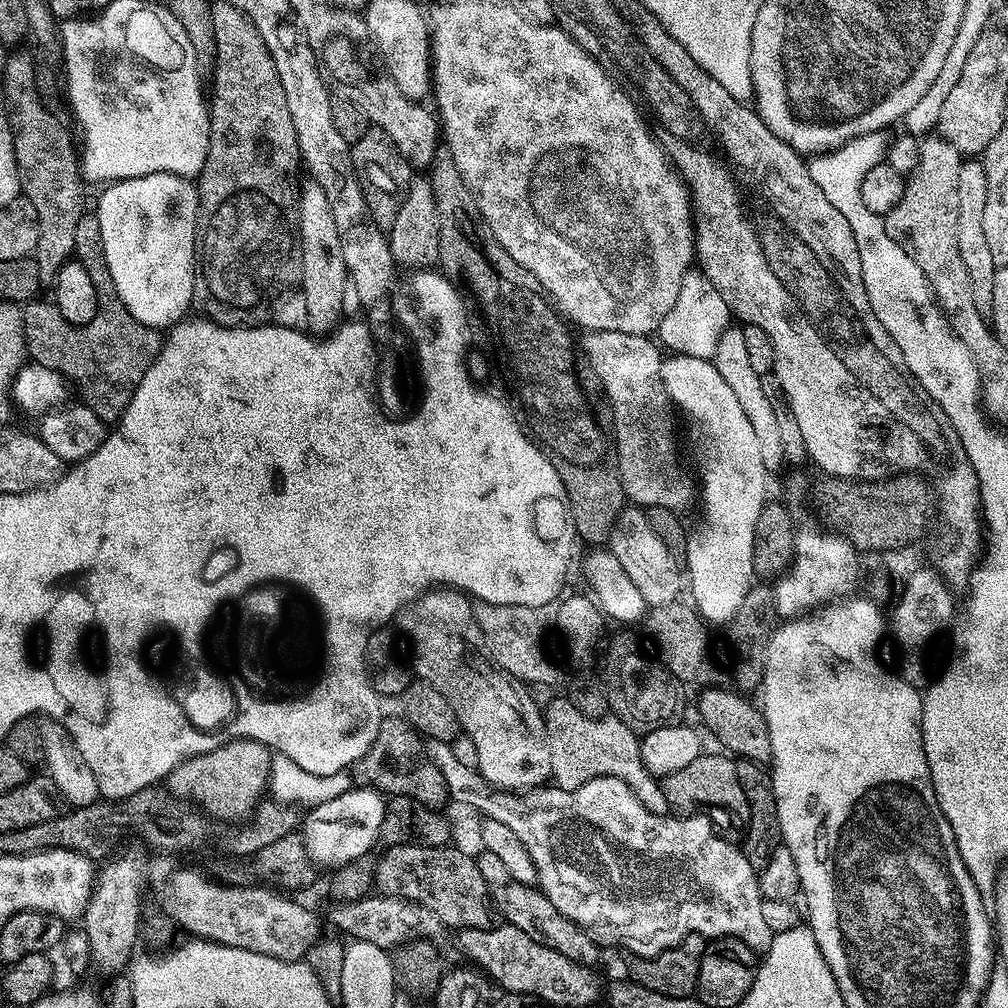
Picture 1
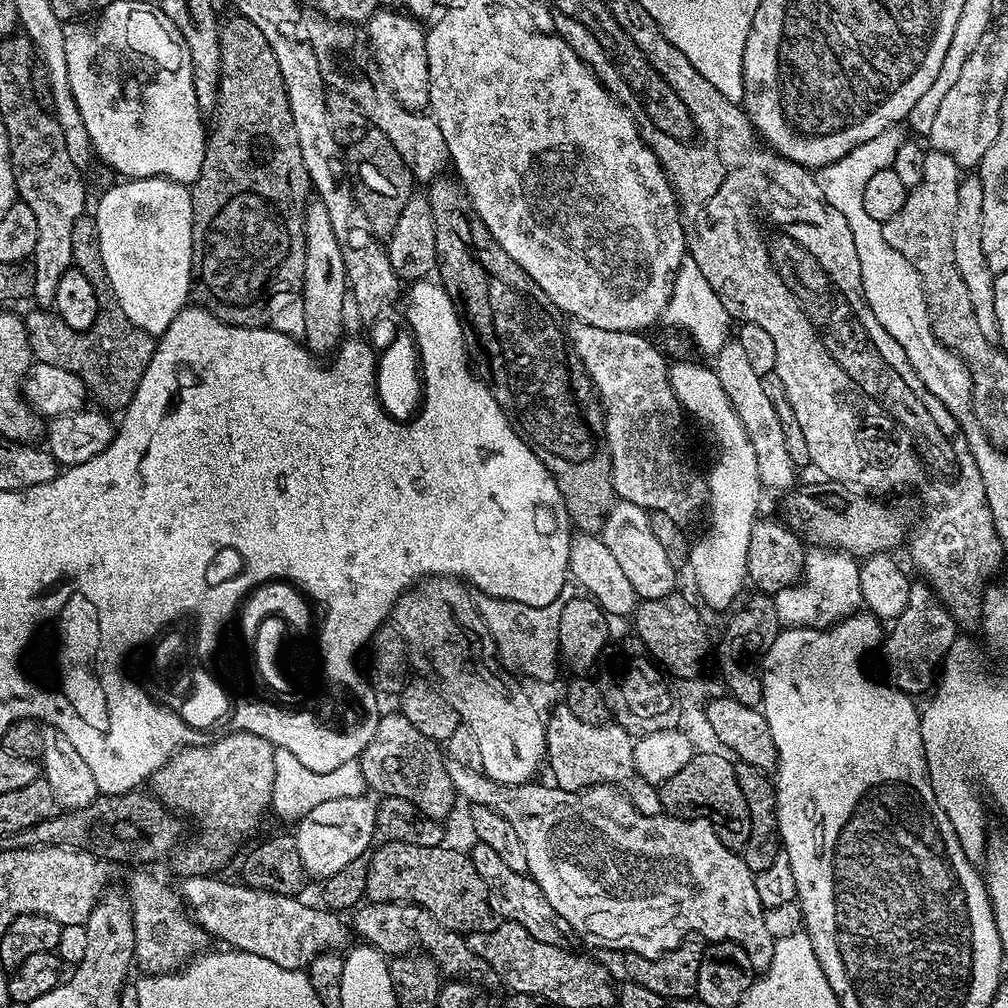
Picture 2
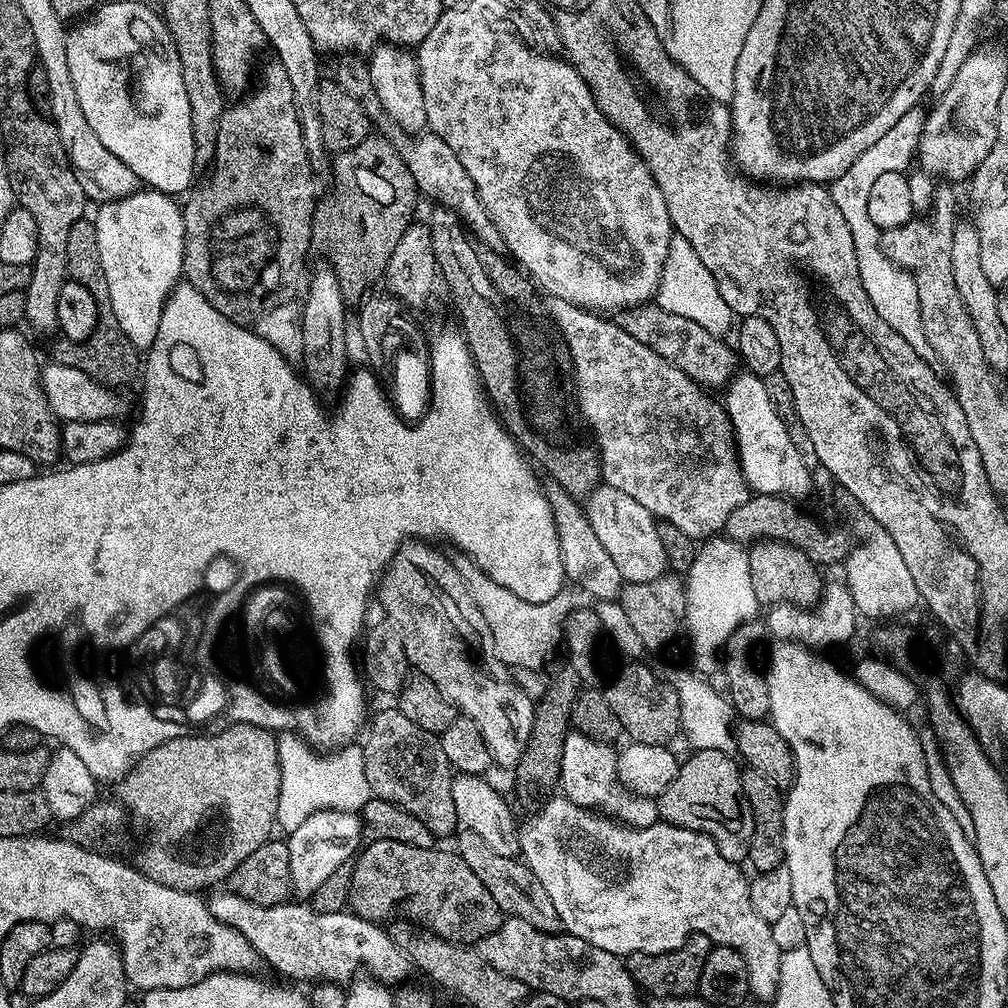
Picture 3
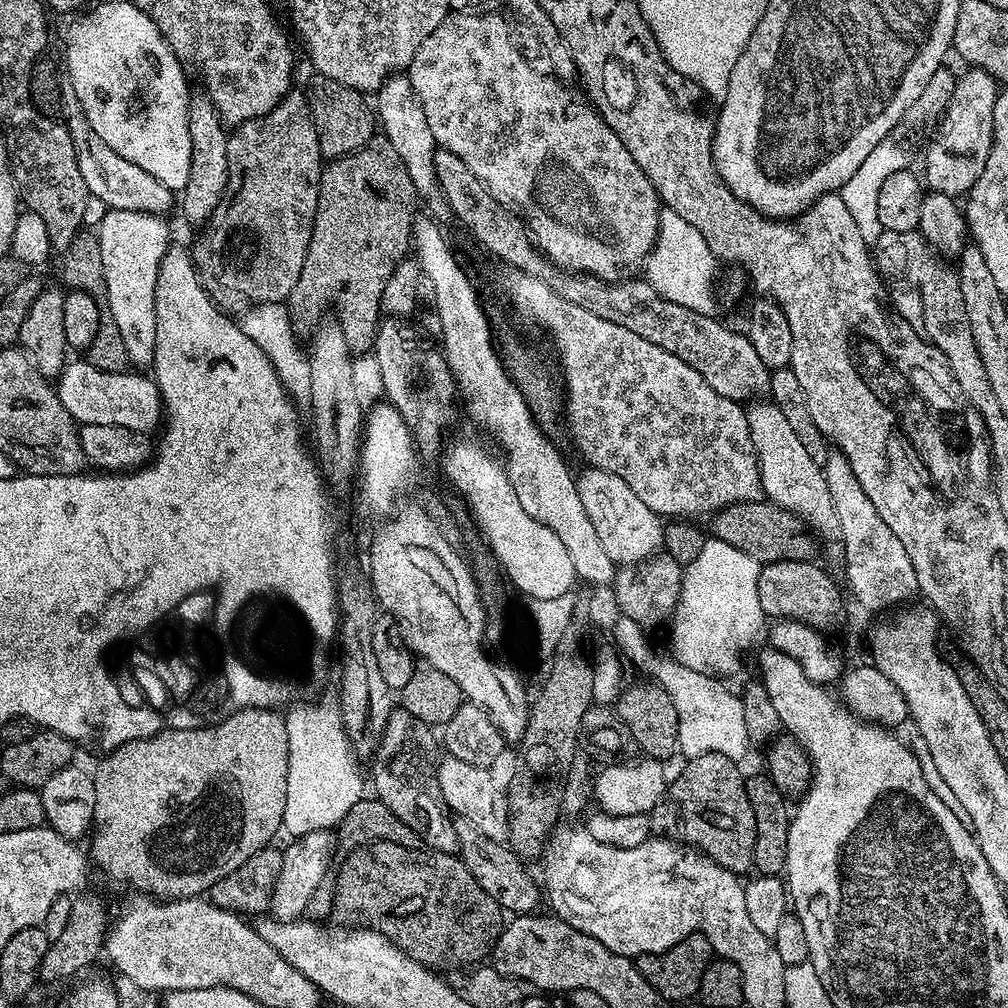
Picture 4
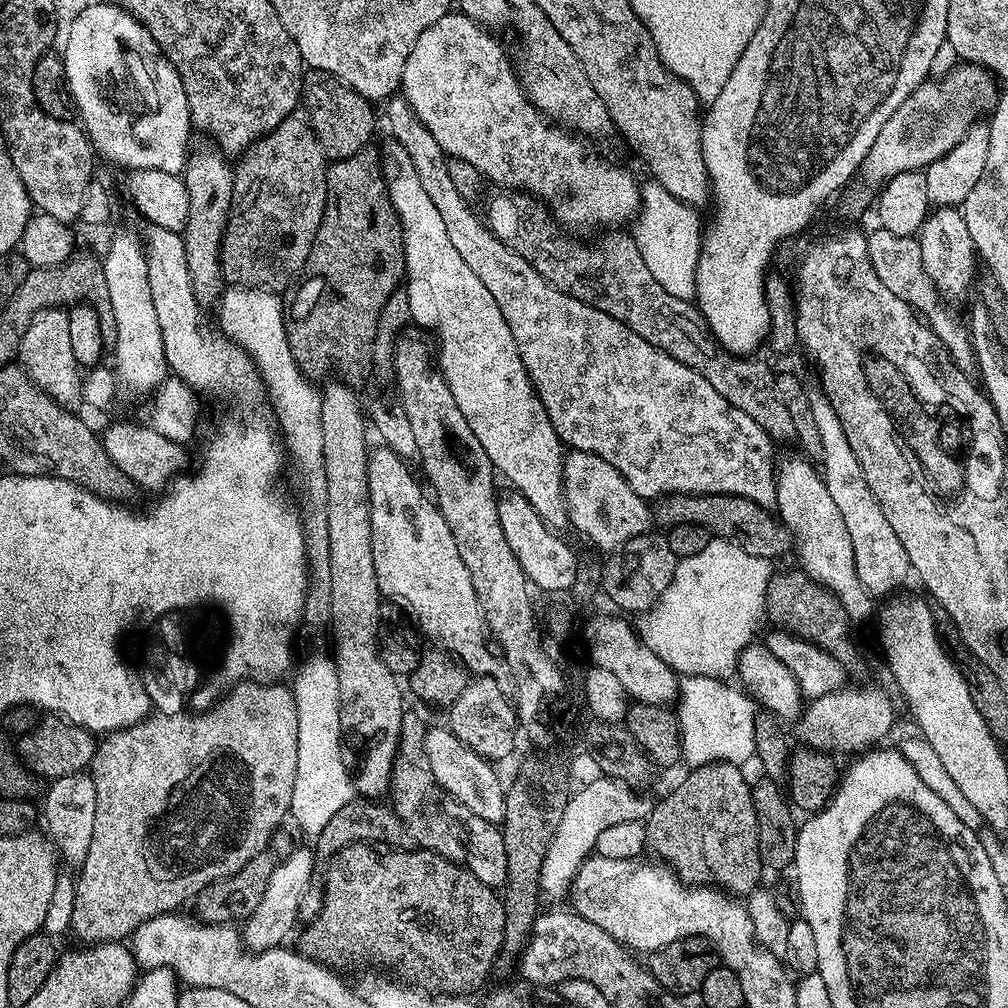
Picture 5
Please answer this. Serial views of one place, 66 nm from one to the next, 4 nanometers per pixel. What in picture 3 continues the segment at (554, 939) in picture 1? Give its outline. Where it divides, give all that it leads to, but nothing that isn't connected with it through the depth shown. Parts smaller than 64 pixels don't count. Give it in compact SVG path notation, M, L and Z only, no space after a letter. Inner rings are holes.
M466 830L461 834L463 835L459 838L458 846L456 846L457 855L461 856L466 862L466 866L481 879L486 890L490 891L494 902L498 904L500 912L507 917L522 918L524 922L530 923L543 932L556 932L561 929L562 925L550 896L527 864L515 857L502 858L486 845L486 842L482 842L482 838L478 838L470 831Z

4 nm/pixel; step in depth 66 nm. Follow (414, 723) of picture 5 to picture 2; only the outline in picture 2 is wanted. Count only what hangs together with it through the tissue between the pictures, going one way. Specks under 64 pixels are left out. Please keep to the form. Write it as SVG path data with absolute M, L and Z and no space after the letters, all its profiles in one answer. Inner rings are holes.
M398 710L385 711L374 730L374 738L370 738L358 757L362 777L372 792L381 792L381 797L412 804L422 816L444 822L458 804L458 797L446 774L445 757L436 748L437 741L426 738Z

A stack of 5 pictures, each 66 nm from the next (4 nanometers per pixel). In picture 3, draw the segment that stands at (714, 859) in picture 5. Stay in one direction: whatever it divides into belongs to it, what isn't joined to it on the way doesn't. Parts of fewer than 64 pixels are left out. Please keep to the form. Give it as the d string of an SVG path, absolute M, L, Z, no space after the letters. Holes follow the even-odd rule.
M722 750L693 751L688 761L676 769L676 777L658 797L660 820L679 828L689 828L711 838L718 846L722 858L737 862L747 861L750 834L754 834L754 818L742 794L741 765Z

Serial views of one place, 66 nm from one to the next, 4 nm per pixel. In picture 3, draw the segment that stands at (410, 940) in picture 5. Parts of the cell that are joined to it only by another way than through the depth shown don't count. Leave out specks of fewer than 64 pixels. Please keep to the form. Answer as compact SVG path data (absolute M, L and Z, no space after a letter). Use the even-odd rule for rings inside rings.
M372 840L363 845L351 868L347 907L364 920L388 922L401 916L411 920L413 925L420 927L421 924L424 927L421 929L427 930L433 936L440 936L443 940L453 940L456 944L472 946L482 938L486 938L486 934L498 930L498 926L506 919L481 879L466 866L463 858L452 850L443 852L439 846L419 848L406 842Z

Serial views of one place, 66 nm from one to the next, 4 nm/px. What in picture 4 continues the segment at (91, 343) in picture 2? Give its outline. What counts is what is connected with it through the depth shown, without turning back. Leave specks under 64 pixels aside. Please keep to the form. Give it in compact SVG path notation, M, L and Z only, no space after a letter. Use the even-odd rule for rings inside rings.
M81 230L77 232L76 237L70 242L70 246L63 249L62 256L64 256L64 265L60 268L60 276L65 280L63 283L69 289L90 294L90 298L94 298L94 302L98 302L98 310L100 311L98 338L94 338L94 342L86 349L86 358L91 364L98 366L98 370L125 371L129 367L130 361L126 354L126 342L122 342L122 334L118 334L118 322L114 322L114 314L110 314L99 235L95 231Z

